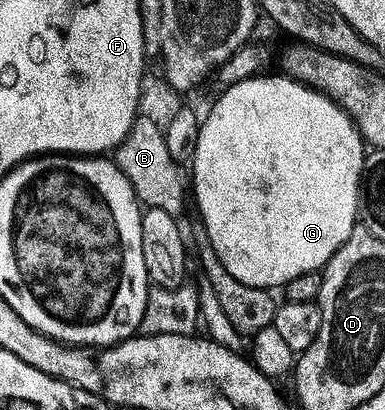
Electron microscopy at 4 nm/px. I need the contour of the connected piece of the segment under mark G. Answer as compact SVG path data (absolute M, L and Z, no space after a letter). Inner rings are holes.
M260 75L250 81L239 82L237 85L228 86L228 88L224 90L225 94L214 103L213 110L209 113L209 118L207 116L204 118L201 126L201 134L199 135L198 147L191 162L191 169L193 169L193 183L191 179L191 189L194 194L197 192L197 205L201 208L200 220L203 222L205 231L213 244L215 255L222 261L223 267L225 267L230 275L234 276L239 283L246 284L247 287L276 291L275 289L278 288L278 290L280 290L282 287L291 283L292 280L298 279L301 275L322 272L325 266L328 265L329 260L343 247L343 243L347 243L347 239L353 234L354 229L358 228L359 206L361 203L361 179L365 176L367 146L364 139L361 138L361 133L357 129L357 124L355 124L332 99L324 97L322 93L318 93L316 89L309 88L308 85L303 85L301 82L293 80L292 77L286 77L284 75L278 75L278 77L269 76L270 75Z

